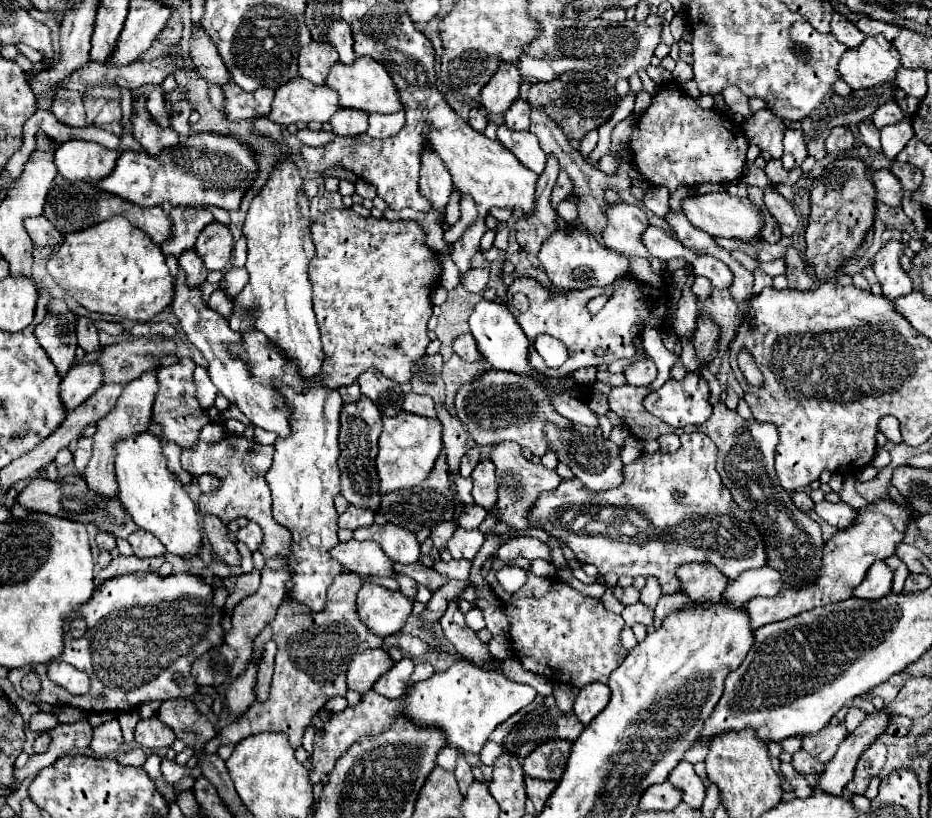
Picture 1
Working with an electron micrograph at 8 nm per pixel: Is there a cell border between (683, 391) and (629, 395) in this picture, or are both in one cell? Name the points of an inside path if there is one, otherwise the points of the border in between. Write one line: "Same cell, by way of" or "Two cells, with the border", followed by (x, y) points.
Two cells, with the border (650, 392), (645, 398), (644, 405), (653, 416), (675, 428), (687, 428)

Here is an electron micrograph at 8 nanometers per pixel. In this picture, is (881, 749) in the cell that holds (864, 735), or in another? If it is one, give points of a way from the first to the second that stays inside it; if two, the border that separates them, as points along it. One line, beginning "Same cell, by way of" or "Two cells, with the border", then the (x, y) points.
Two cells, with the border (845, 793), (845, 786), (853, 779), (855, 766), (861, 754), (865, 751), (865, 748), (868, 748), (879, 738)

